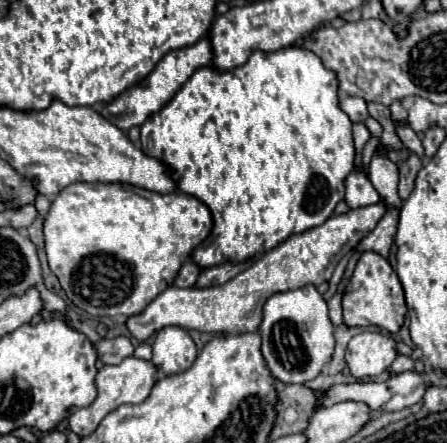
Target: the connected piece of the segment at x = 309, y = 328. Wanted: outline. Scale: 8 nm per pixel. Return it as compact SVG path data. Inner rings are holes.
M307 284L297 290L279 292L273 294L263 308L263 322L259 326L261 338L263 338L263 356L267 360L267 366L271 374L283 382L283 384L305 384L313 380L325 362L331 360L333 354L333 324L329 320L327 302L317 292L313 284ZM281 350L291 350L293 356L289 356L289 364L283 360Z

